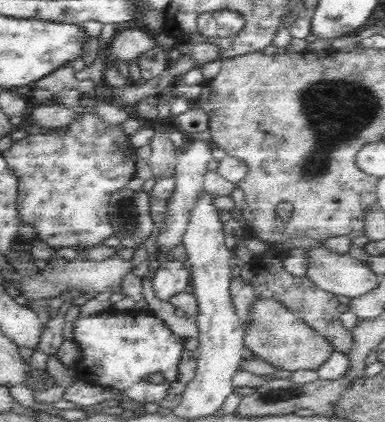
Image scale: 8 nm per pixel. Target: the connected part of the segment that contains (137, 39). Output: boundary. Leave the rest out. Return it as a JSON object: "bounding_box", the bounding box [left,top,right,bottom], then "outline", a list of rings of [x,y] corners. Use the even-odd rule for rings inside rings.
{"bounding_box":[108,26,154,64],"outline":[[[127,26],[114,34],[108,45],[108,59],[118,59],[128,64],[130,61],[136,61],[140,55],[148,53],[154,46],[154,36],[142,29]]]}

